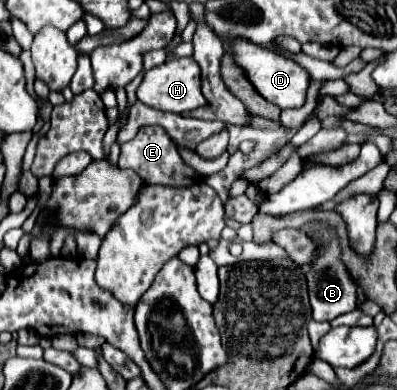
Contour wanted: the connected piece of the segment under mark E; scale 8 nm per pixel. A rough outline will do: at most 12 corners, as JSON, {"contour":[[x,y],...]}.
{"contour":[[161,125],[143,127],[121,145],[119,169],[143,183],[191,187],[183,163]]}

